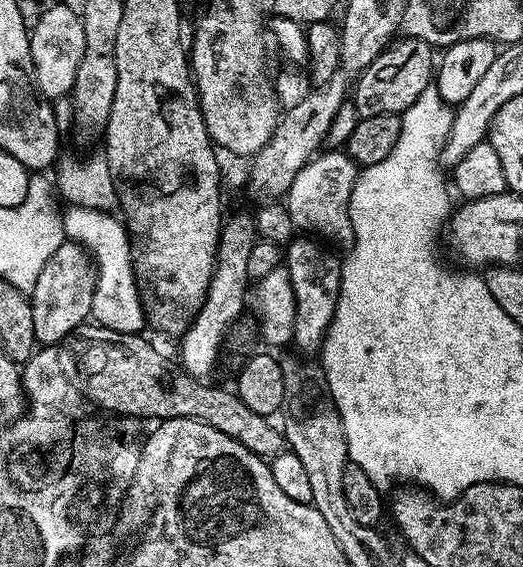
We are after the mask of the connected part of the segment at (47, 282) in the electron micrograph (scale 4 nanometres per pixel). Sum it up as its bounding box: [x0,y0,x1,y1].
[29,241,97,348]

